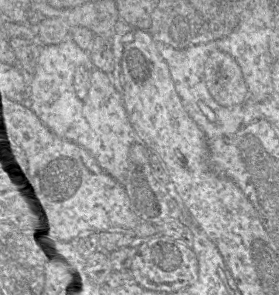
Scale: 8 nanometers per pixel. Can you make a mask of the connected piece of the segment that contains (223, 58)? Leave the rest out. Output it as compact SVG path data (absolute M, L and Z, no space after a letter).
M211 53L205 63L204 76L209 93L221 106L234 107L249 97L241 68L228 53Z

